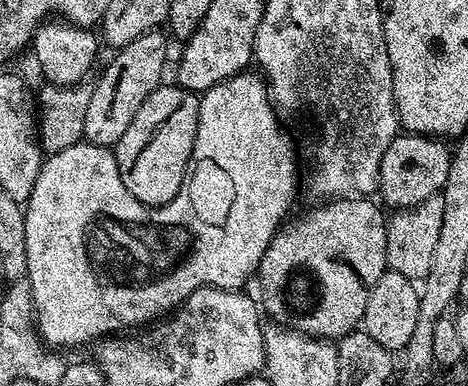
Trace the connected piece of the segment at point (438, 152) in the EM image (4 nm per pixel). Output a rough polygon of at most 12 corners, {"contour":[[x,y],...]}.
{"contour":[[400,132],[379,168],[377,193],[395,211],[442,194],[446,140]]}

